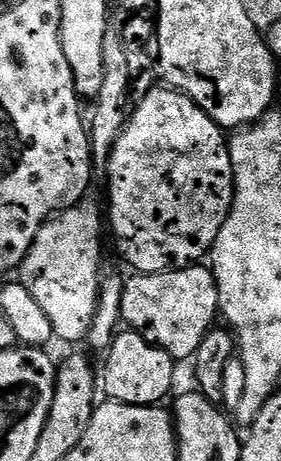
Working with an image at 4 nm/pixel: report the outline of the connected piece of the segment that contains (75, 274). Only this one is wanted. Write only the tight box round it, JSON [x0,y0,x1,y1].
[19,202,103,344]

